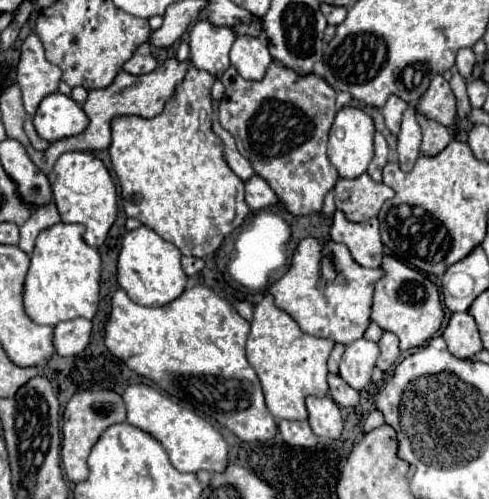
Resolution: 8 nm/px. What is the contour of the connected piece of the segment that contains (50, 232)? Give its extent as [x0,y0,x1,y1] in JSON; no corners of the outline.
[23,222,101,326]

